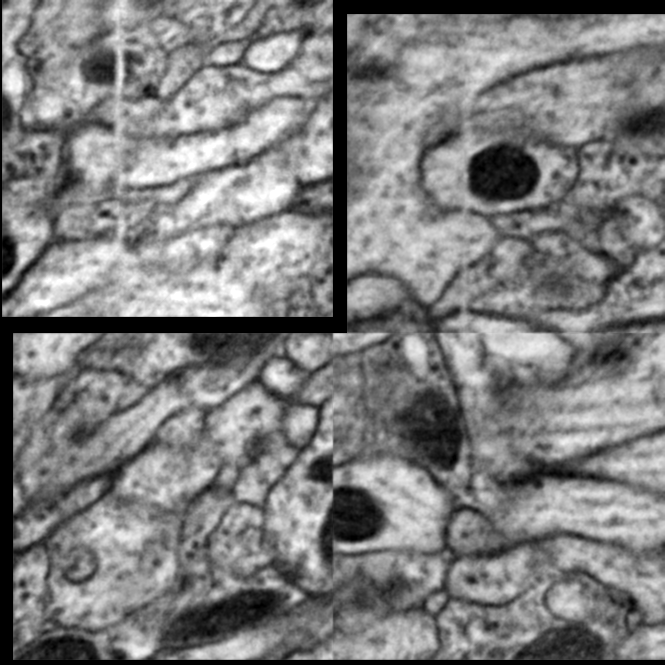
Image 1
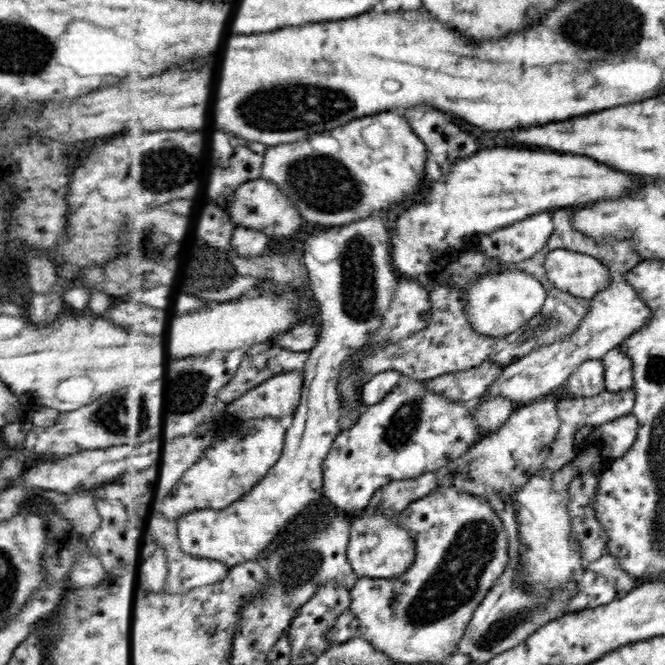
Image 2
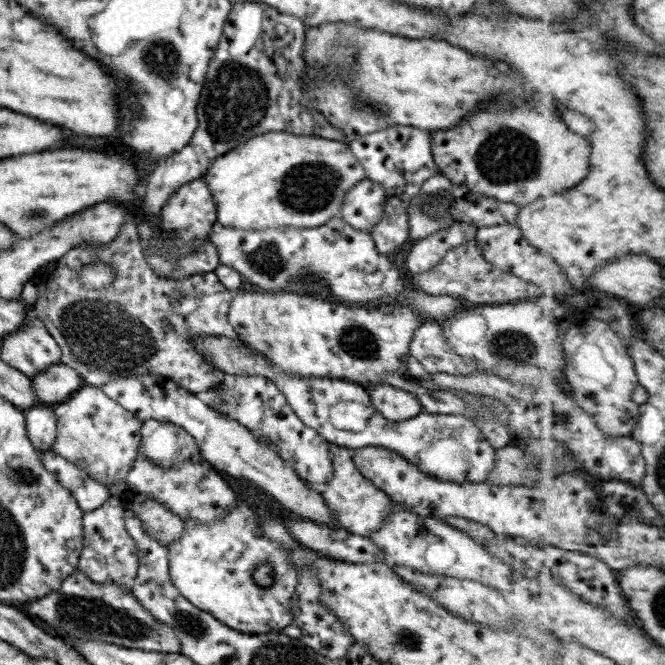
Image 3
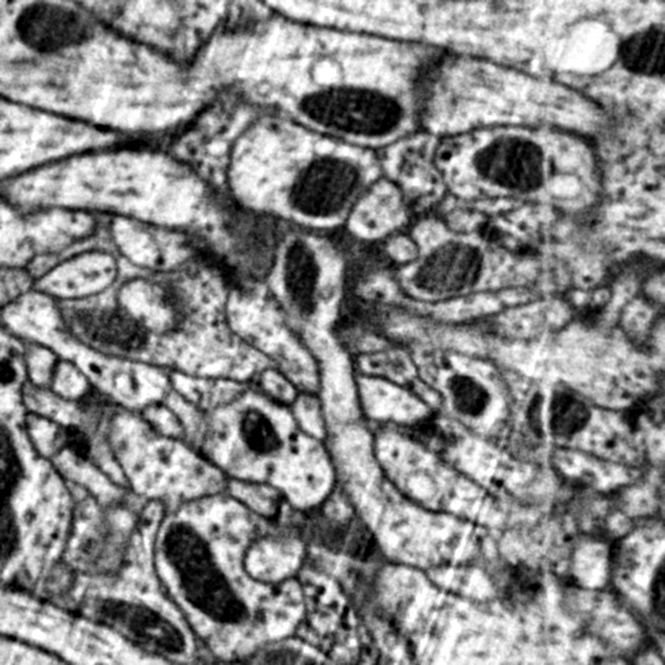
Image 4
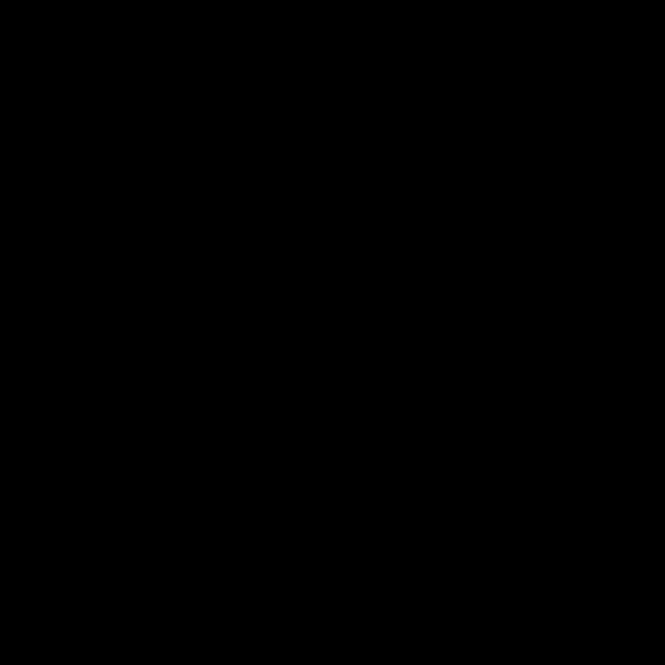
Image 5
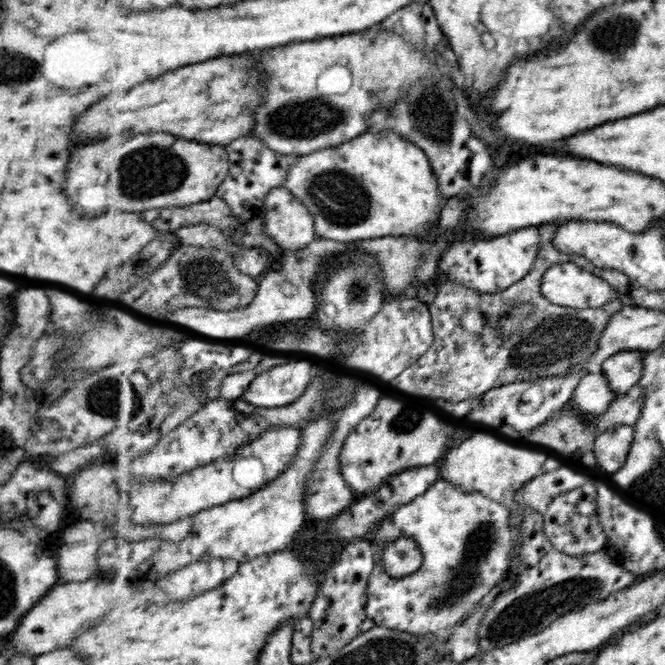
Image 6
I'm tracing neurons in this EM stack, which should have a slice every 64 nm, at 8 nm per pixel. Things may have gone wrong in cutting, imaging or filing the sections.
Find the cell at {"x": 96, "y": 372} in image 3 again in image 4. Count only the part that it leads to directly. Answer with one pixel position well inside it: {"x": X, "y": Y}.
{"x": 201, "y": 345}

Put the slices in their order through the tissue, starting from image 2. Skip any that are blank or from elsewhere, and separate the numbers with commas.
2, 4, 6, 1, 3

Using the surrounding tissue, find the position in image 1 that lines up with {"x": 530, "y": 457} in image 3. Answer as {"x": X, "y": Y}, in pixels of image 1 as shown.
{"x": 135, "y": 108}

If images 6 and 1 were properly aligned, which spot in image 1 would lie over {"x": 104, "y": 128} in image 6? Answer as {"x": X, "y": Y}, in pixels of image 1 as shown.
{"x": 456, "y": 129}

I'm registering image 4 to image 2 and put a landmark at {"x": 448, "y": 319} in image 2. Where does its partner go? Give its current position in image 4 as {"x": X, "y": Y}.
{"x": 211, "y": 320}

